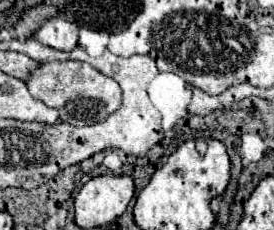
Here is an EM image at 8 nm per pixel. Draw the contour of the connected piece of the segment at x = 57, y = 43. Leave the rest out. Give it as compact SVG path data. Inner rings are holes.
M55 17L41 25L41 29L35 33L35 39L51 49L71 51L77 47L77 33L79 33L79 27L75 23Z

